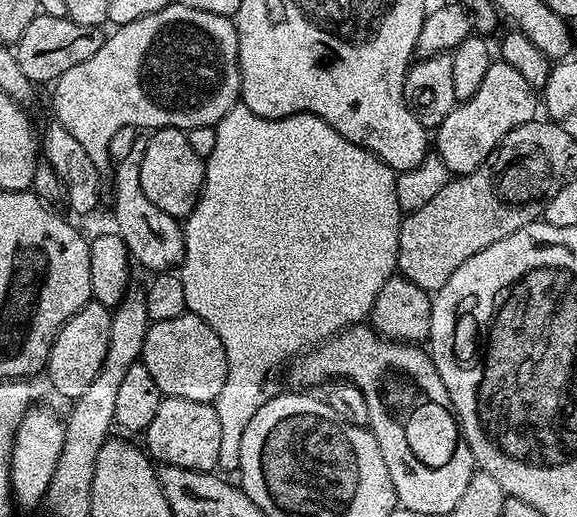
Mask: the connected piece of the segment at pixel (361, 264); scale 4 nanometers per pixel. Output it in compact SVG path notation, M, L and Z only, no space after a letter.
M235 106L228 110L225 121L217 125L218 141L216 150L205 157L206 177L202 183L202 192L198 196L196 206L185 217L182 237L186 247L186 256L180 265L180 275L184 282L184 302L187 309L193 312L212 330L216 330L216 338L224 346L226 355L226 381L224 390L212 401L216 410L216 418L220 418L220 458L218 468L223 473L238 472L240 462L240 438L244 438L244 426L268 402L270 397L279 391L278 371L285 369L303 352L319 345L323 340L337 336L353 324L363 323L369 317L372 306L376 302L376 294L380 294L380 286L389 276L395 275L398 266L398 243L400 242L400 226L403 211L397 201L397 175L394 169L373 156L367 148L348 142L344 134L336 134L324 118L314 116L311 112L297 112L284 118L269 120L260 118L260 114L250 114L244 106Z

